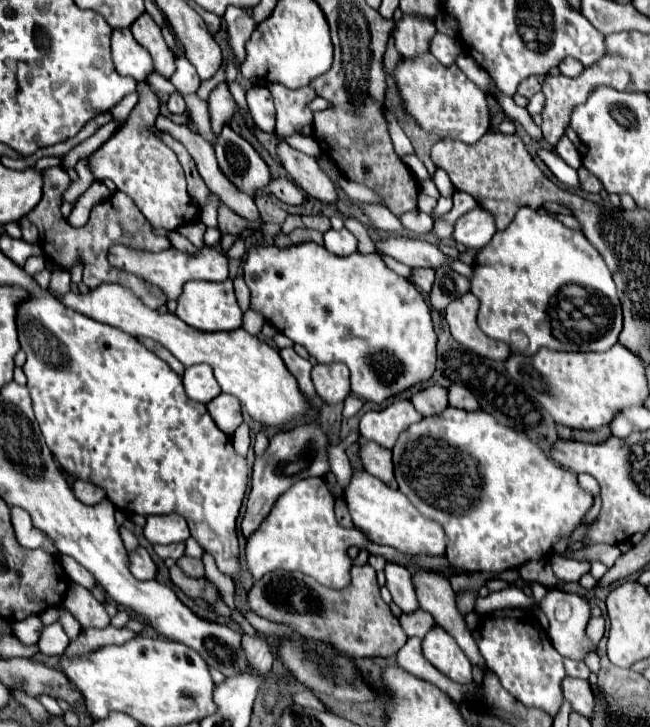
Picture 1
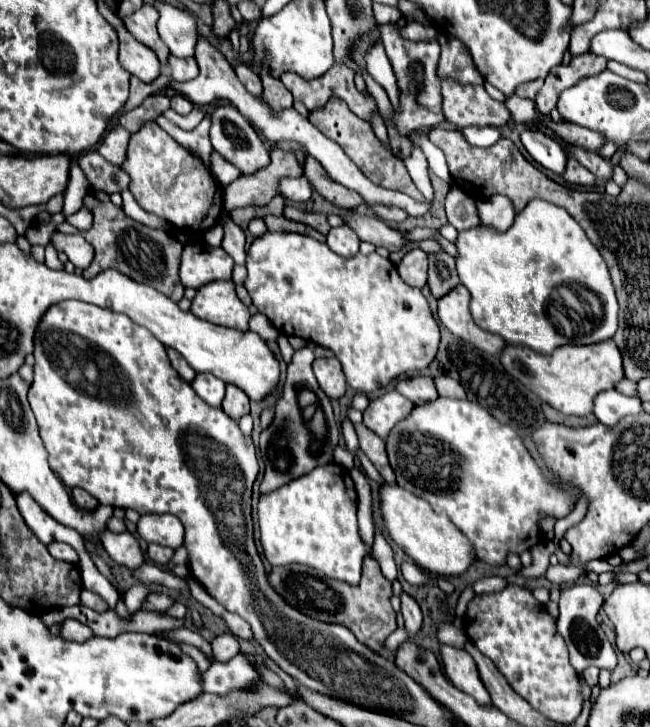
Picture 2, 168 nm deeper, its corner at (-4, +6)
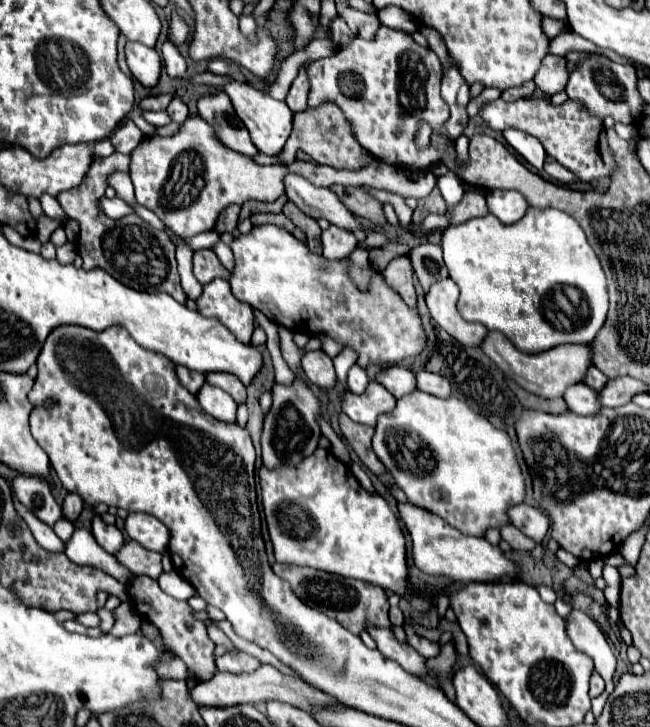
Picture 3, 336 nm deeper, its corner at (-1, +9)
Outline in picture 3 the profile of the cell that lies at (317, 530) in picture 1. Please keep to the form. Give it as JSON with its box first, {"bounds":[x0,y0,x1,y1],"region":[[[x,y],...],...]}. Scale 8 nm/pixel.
{"bounds":[259,448,433,612],"region":[[[317,448],[315,454],[303,458],[303,462],[295,466],[275,466],[271,470],[261,466],[259,480],[261,480],[261,496],[263,496],[267,528],[275,548],[277,562],[311,566],[311,568],[327,570],[331,574],[365,580],[369,584],[381,586],[385,592],[393,592],[397,596],[407,598],[413,610],[417,612],[427,612],[433,606],[431,596],[421,596],[409,586],[405,536],[393,510],[379,494],[367,492],[359,484],[355,474],[349,470],[349,466],[343,464],[339,458],[335,458],[331,450]]]}

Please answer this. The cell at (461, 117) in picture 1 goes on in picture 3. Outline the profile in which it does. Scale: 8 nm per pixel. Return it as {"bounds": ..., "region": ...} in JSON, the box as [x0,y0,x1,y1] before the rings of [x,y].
{"bounds":[481,96,617,182],"region":[[[543,96],[521,98],[517,102],[503,102],[499,98],[487,104],[481,110],[481,116],[493,130],[517,128],[521,132],[527,132],[539,138],[547,156],[555,158],[561,166],[573,172],[581,182],[591,182],[597,178],[611,178],[617,170],[617,162],[607,144],[603,120],[595,118],[593,114],[587,114],[587,110],[583,110],[583,102],[567,100],[561,106],[553,106]]]}

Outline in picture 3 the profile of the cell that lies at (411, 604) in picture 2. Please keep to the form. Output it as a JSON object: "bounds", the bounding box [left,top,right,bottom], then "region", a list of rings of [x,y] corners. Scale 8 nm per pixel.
{"bounds":[405,626,439,658],"region":[[[407,626],[405,632],[407,632],[407,642],[409,642],[409,644],[411,644],[423,658],[435,658],[435,656],[439,654],[439,644],[429,642],[429,640],[417,636],[417,634],[413,632],[411,626]]]}

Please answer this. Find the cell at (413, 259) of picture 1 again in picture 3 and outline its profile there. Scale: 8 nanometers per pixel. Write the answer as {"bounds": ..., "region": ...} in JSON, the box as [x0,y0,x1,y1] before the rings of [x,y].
{"bounds":[285,174,363,230],"region":[[[299,174],[285,176],[285,196],[307,216],[311,218],[325,218],[331,224],[345,228],[345,230],[363,230],[363,226],[355,220],[355,216],[343,206],[335,192],[323,186],[313,186],[307,178]]]}

